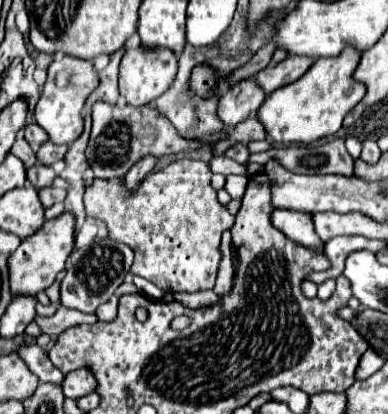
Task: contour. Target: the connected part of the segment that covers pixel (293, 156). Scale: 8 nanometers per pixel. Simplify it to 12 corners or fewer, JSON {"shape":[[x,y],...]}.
{"shape":[[335,138],[319,146],[289,146],[251,154],[279,160],[295,174],[353,176],[353,158]]}

